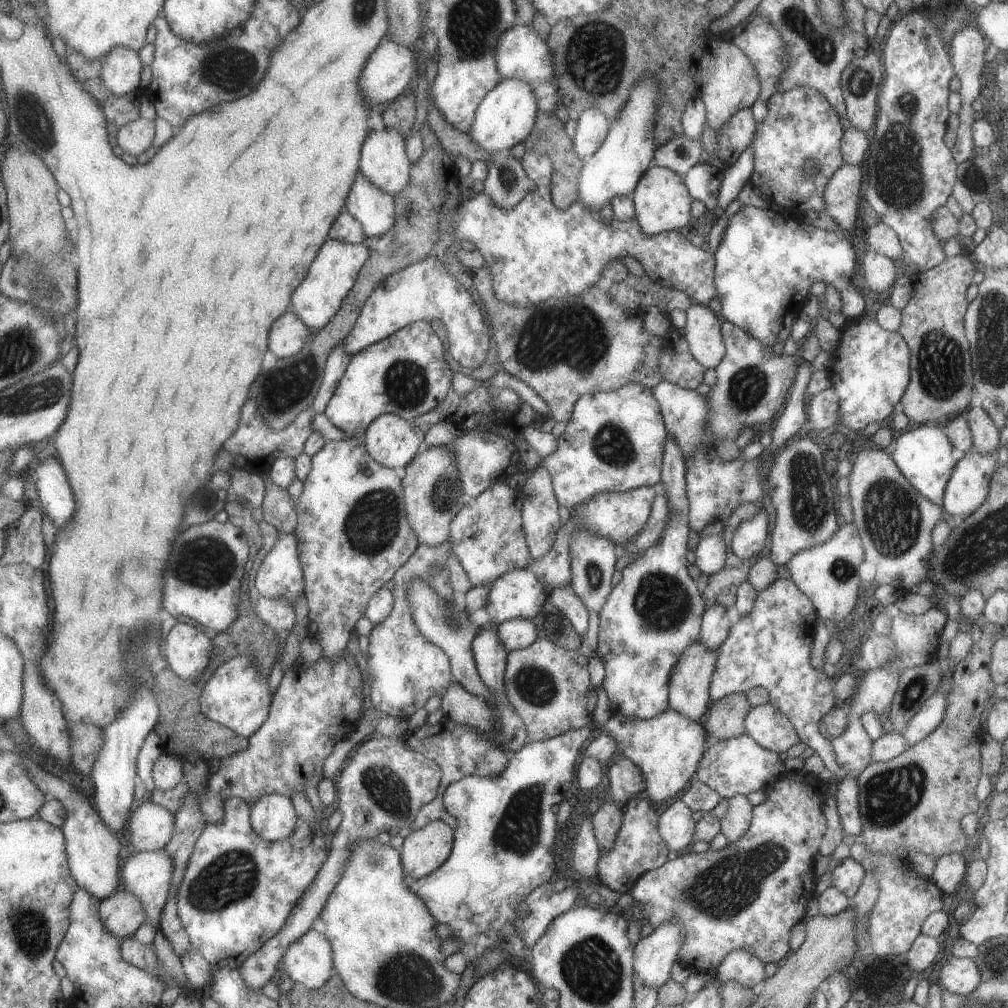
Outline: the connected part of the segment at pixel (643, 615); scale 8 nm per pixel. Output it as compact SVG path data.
M667 436L663 444L660 483L665 488L665 498L669 502L669 516L665 530L661 532L657 544L645 548L635 560L621 570L621 580L611 588L603 608L599 612L596 655L604 667L604 680L601 687L609 699L609 709L613 716L649 720L668 710L668 687L671 668L677 664L681 652L698 640L701 618L705 604L700 596L700 585L687 573L687 535L690 531L687 522L688 502L685 494L685 458L675 442Z

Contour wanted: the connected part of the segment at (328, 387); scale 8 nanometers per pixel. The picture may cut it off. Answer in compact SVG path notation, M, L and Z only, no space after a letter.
M345 343L341 344L341 346L337 346L337 348L331 352L321 391L315 403L312 405L312 407L315 408L315 414L323 414L326 412L327 406L335 390L339 387L339 382L343 379L345 372L347 372L347 368L349 368L353 356L353 354L349 354Z

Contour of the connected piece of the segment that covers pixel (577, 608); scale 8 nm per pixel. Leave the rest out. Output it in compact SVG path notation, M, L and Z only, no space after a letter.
M571 584L567 586L557 586L557 588L546 588L548 591L549 600L555 604L569 618L569 622L573 624L579 638L587 631L588 626L588 612L583 602L579 600L577 592L573 590Z

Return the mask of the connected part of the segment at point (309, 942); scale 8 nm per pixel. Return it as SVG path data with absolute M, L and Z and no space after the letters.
M311 930L289 946L283 956L282 969L293 983L309 989L319 989L337 974L334 966L334 950L329 938Z

